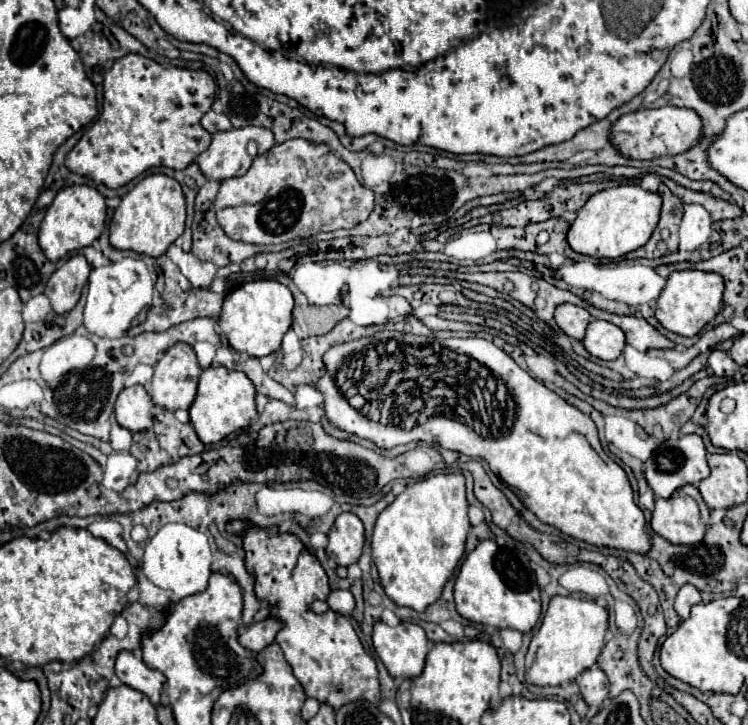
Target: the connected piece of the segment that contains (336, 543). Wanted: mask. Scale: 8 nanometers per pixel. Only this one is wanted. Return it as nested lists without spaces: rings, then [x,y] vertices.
[[[342,513],[336,517],[330,533],[328,533],[328,557],[336,561],[336,565],[348,567],[356,563],[362,555],[364,547],[364,525],[352,513]]]

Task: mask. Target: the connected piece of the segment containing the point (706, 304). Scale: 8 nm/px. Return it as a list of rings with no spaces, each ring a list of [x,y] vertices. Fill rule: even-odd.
[[[674,271],[666,287],[658,297],[656,319],[660,325],[672,333],[694,337],[698,335],[706,323],[710,323],[722,309],[722,293],[724,293],[724,279],[718,273],[704,273],[704,271]]]

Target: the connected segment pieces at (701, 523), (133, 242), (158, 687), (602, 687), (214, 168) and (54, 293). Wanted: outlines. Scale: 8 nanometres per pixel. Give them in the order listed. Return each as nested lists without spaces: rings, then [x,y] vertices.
[[[684,485],[670,499],[656,499],[652,529],[674,545],[694,545],[704,539],[710,509],[694,485]]]
[[[166,175],[144,177],[114,211],[110,221],[110,243],[114,249],[134,251],[148,257],[160,257],[184,233],[186,199],[176,179]]]
[[[122,651],[116,659],[116,677],[124,685],[148,695],[154,705],[160,703],[160,693],[166,683],[166,677],[160,671],[150,669],[138,655]]]
[[[598,665],[586,669],[576,683],[588,707],[600,707],[608,697],[608,677],[604,677],[604,671]]]
[[[264,127],[230,129],[228,133],[212,135],[210,147],[196,159],[206,179],[224,181],[230,177],[244,175],[252,165],[252,157],[246,151],[248,141],[256,141],[258,155],[264,155],[276,143],[272,131]]]
[[[82,255],[70,257],[60,269],[56,269],[46,285],[44,295],[50,299],[56,313],[68,313],[80,299],[80,293],[88,281],[90,265]]]

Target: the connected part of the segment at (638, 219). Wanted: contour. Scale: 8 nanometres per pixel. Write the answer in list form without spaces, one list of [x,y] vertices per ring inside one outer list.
[[[620,185],[604,189],[592,195],[586,205],[578,211],[578,217],[568,229],[568,245],[572,251],[596,257],[596,259],[618,259],[626,253],[642,247],[660,219],[662,199],[658,193],[650,193],[640,185]]]

